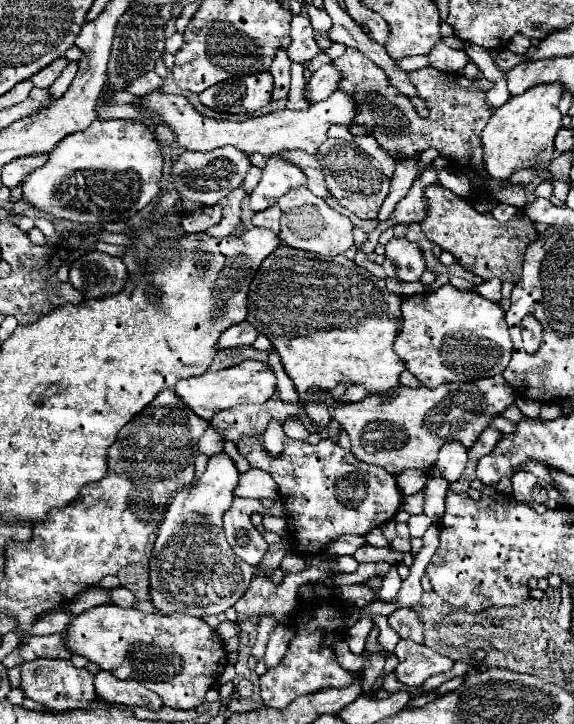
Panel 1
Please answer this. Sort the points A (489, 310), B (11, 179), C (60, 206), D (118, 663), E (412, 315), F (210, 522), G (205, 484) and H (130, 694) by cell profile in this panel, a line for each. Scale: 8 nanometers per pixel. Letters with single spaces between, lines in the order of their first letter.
A E
B
C
D
F G
H

